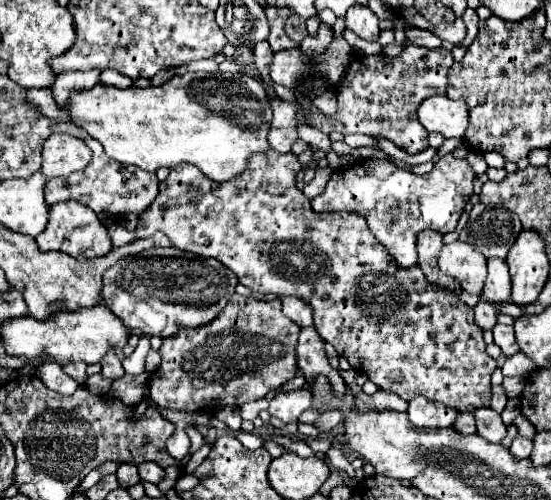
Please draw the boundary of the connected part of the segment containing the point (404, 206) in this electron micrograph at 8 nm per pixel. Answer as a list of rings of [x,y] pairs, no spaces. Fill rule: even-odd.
[[[451,153],[443,155],[431,173],[427,175],[415,175],[405,169],[395,167],[391,161],[385,159],[363,159],[349,167],[341,167],[333,171],[325,193],[315,197],[311,201],[313,211],[317,213],[331,213],[331,211],[357,211],[363,215],[369,223],[371,233],[377,237],[379,243],[383,243],[389,253],[395,257],[399,267],[413,267],[417,265],[417,233],[425,229],[435,229],[439,233],[451,233],[457,227],[457,221],[469,203],[469,195],[473,195],[473,179],[475,173],[467,159],[455,159]]]

